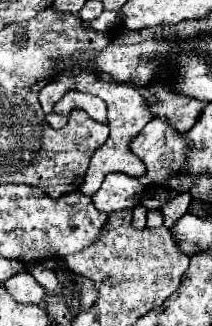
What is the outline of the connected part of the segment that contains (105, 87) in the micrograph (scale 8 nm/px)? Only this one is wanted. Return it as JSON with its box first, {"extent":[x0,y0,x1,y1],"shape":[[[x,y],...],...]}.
{"extent":[39,70,151,196],"shape":[[[85,70],[81,72],[75,80],[71,78],[64,78],[64,76],[59,76],[59,78],[53,80],[51,84],[47,84],[41,94],[39,94],[39,100],[41,100],[41,106],[45,110],[45,119],[48,121],[48,124],[55,129],[60,129],[65,126],[68,122],[67,117],[57,116],[54,111],[54,105],[59,102],[59,100],[64,96],[64,90],[73,90],[77,88],[79,92],[87,92],[91,96],[99,96],[103,98],[103,102],[107,104],[107,112],[109,112],[109,138],[107,142],[93,154],[91,158],[91,164],[89,164],[89,170],[85,174],[85,182],[81,186],[81,192],[87,194],[87,196],[93,196],[103,178],[109,174],[109,172],[123,172],[123,174],[131,174],[131,176],[139,176],[145,172],[145,164],[135,158],[135,154],[129,150],[129,142],[131,138],[135,138],[143,128],[145,124],[151,120],[151,114],[149,114],[149,106],[147,106],[147,100],[141,96],[141,92],[137,88],[131,88],[131,86],[123,86],[123,84],[107,84],[103,82],[101,78],[97,78],[93,72]]]}

